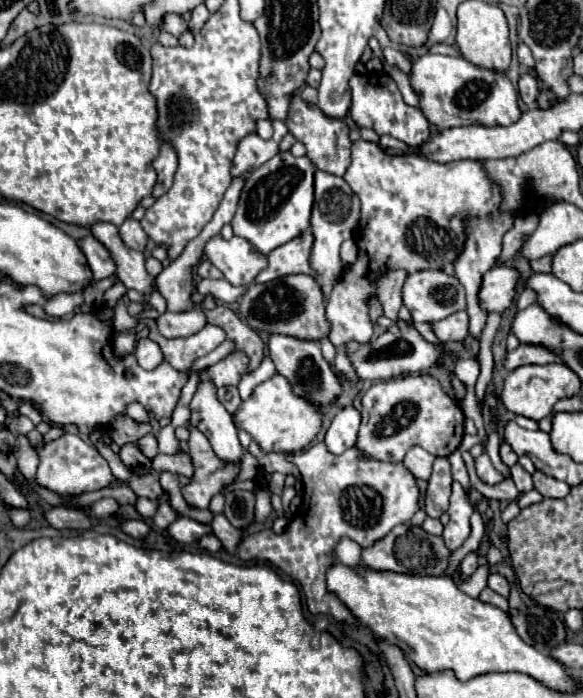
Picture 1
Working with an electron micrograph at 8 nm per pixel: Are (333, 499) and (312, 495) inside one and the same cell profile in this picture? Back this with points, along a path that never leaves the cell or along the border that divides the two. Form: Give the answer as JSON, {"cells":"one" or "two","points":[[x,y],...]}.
{"cells":"one","points":[[323,499]]}

